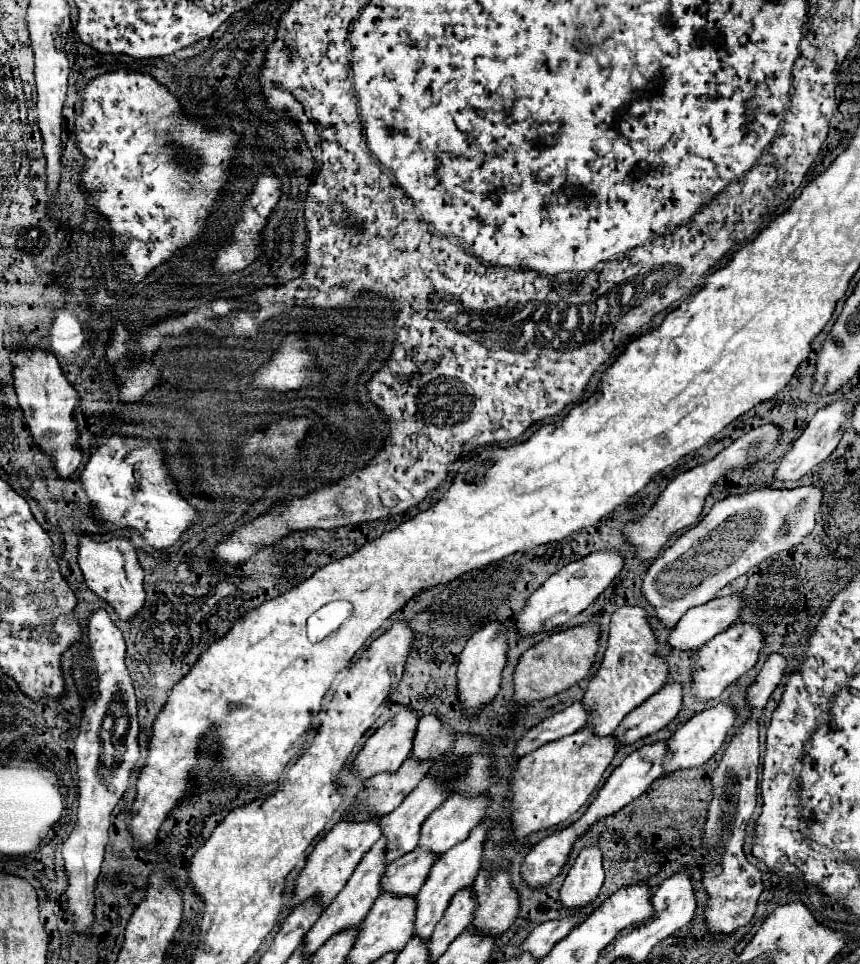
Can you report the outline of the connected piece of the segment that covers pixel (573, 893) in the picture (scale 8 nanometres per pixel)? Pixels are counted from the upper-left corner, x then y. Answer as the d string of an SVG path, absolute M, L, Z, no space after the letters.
M594 844L582 850L576 862L572 864L560 888L560 902L568 910L586 908L596 900L602 884L604 884L602 856L600 856L600 848L596 848Z

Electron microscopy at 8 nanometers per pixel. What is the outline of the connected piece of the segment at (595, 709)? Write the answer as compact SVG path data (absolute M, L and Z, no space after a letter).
M622 606L612 614L608 650L604 654L600 670L590 680L588 690L582 698L582 704L588 710L586 726L590 726L596 736L610 736L630 710L638 708L644 700L648 700L664 686L668 666L654 654L656 648L658 644L644 608Z

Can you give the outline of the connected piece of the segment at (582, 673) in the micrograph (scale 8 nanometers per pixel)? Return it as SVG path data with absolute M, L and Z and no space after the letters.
M594 620L590 624L584 626L576 626L558 634L550 634L548 638L544 638L542 642L538 642L536 646L532 646L530 650L526 650L516 666L514 672L514 686L516 686L516 702L534 702L534 700L542 700L548 696L554 696L570 686L574 686L576 682L580 682L582 678L588 676L592 664L594 664L594 656L598 650L598 626L594 624Z

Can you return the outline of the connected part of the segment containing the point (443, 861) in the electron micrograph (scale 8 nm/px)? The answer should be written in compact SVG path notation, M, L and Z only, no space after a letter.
M482 822L478 824L470 836L456 844L456 848L450 848L448 852L444 852L442 856L438 856L438 860L432 864L430 868L430 874L426 878L426 882L422 884L420 892L414 896L416 900L416 922L414 922L414 936L420 938L420 940L428 940L428 936L432 934L436 922L442 918L444 910L448 908L452 896L462 890L462 888L468 888L476 874L478 874L478 868L480 868L480 856L482 856L482 850L484 850L484 840L488 836L488 830L490 830L492 822Z

